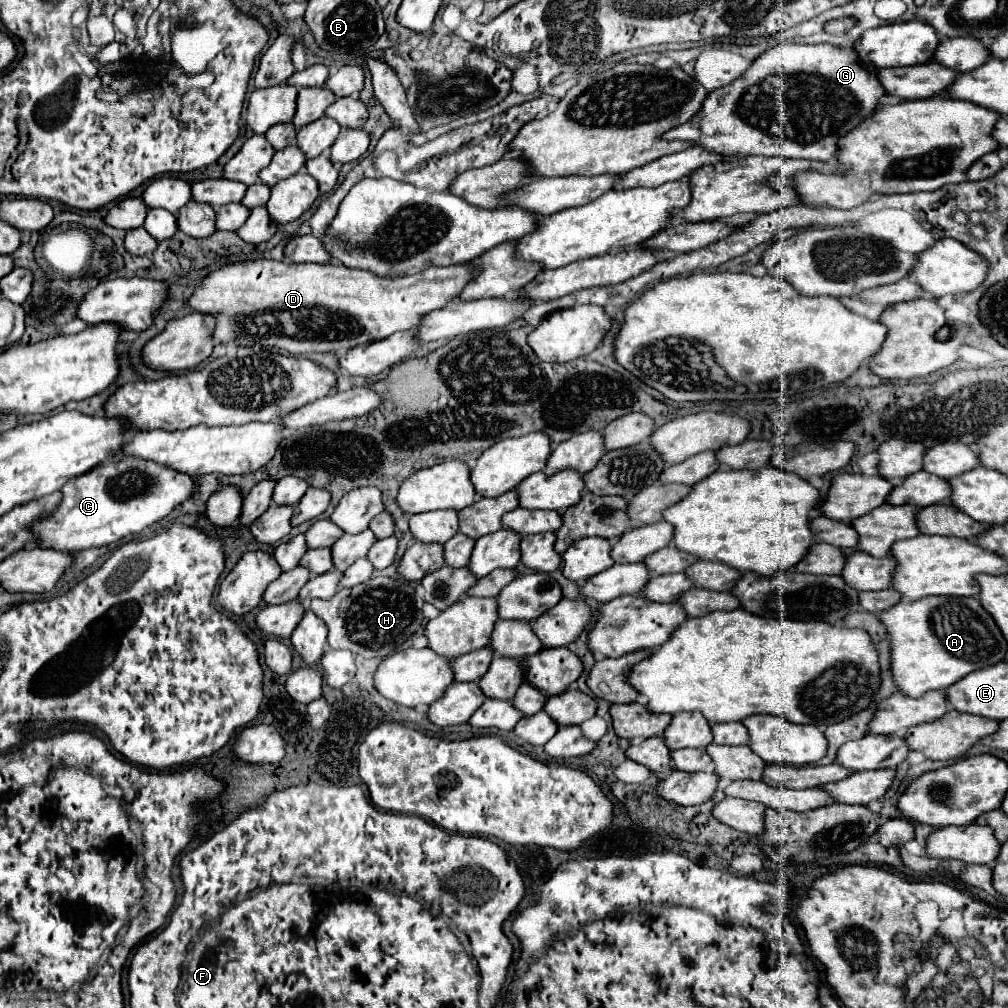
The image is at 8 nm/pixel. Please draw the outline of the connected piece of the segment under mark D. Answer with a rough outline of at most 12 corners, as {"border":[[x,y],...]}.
{"border":[[472,262],[384,278],[226,264],[188,304],[292,356],[344,354],[460,298]]}

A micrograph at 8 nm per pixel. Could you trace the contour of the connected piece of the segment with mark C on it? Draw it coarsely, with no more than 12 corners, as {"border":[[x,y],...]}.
{"border":[[124,456],[68,480],[42,548],[108,546],[196,492],[188,474]]}

